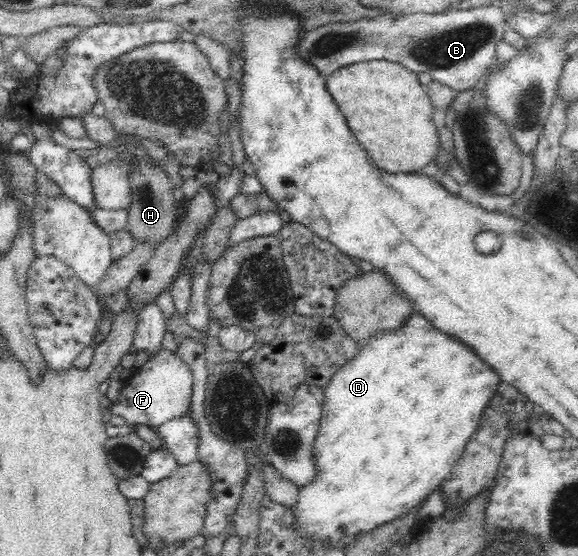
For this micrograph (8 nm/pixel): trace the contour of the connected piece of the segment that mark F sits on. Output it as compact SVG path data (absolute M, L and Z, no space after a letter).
M163 348L154 359L147 360L138 369L132 369L131 378L123 383L119 398L109 406L110 413L126 420L128 426L146 425L159 428L164 422L182 418L190 412L192 391L193 374L190 367L180 359L178 354L175 355Z

